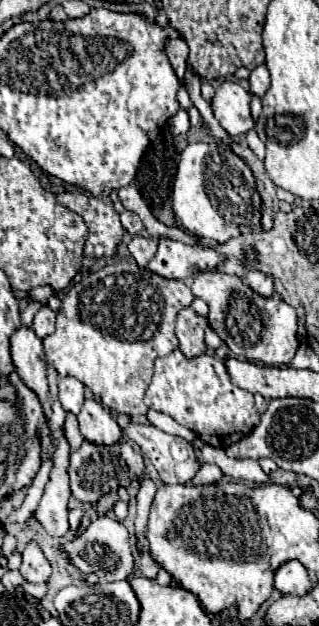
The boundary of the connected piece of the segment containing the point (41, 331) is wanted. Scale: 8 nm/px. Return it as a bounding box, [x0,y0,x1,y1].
[31,306,55,338]

